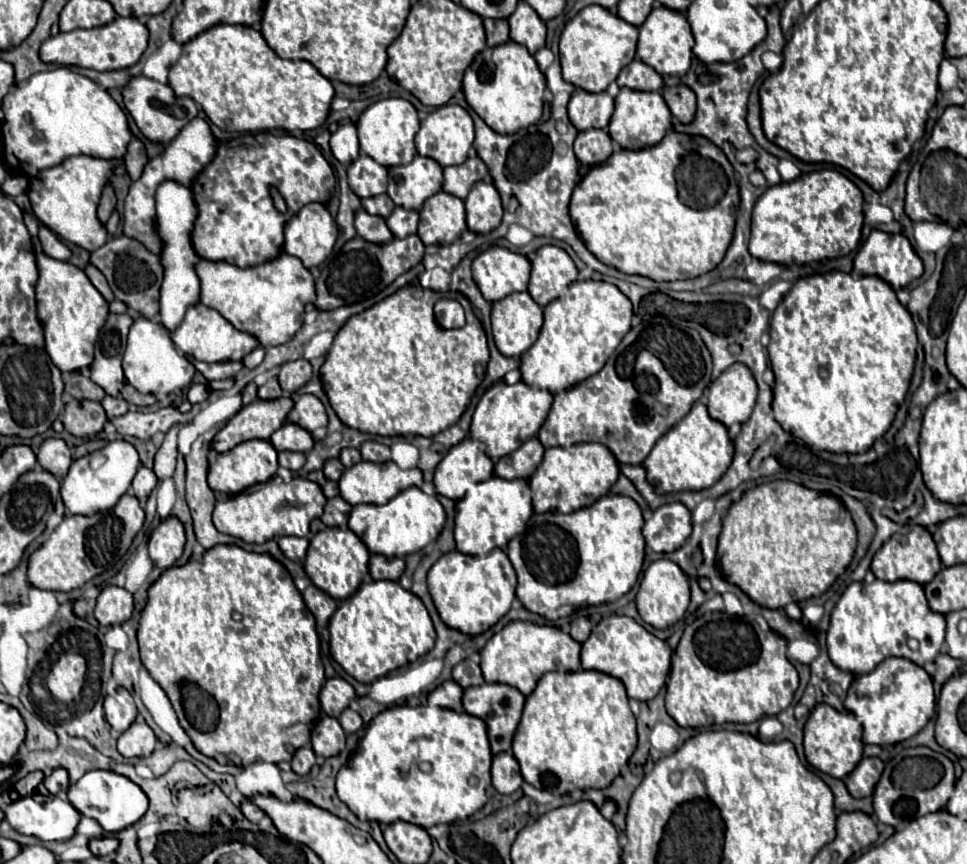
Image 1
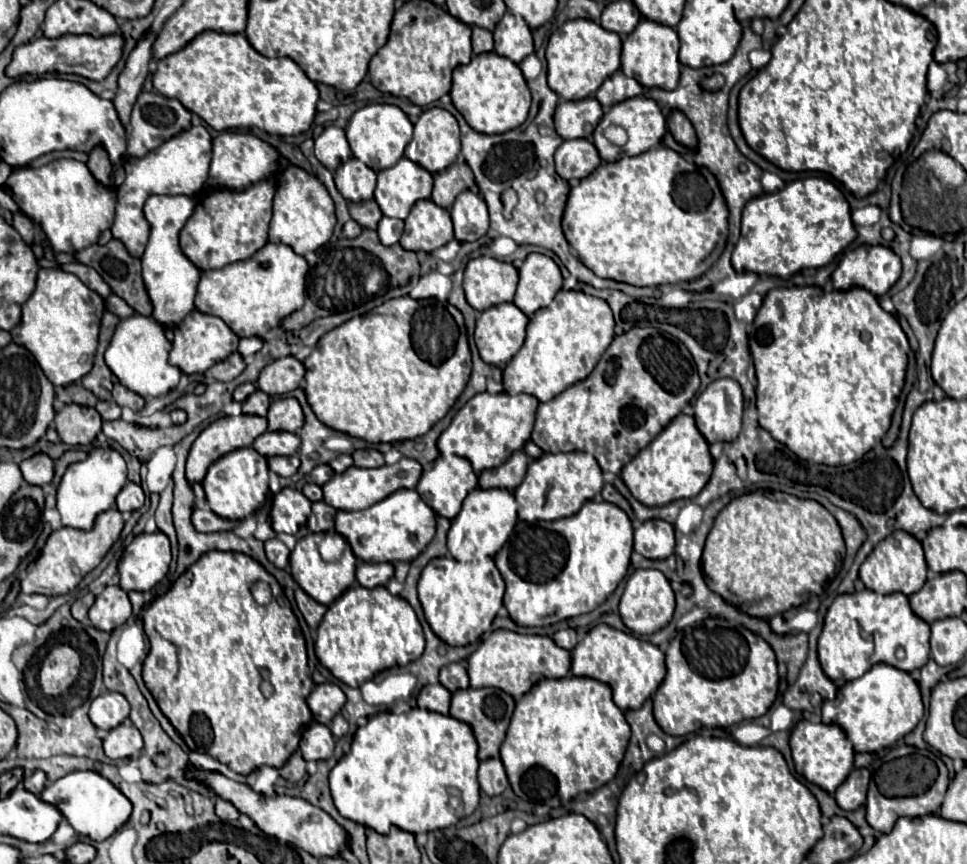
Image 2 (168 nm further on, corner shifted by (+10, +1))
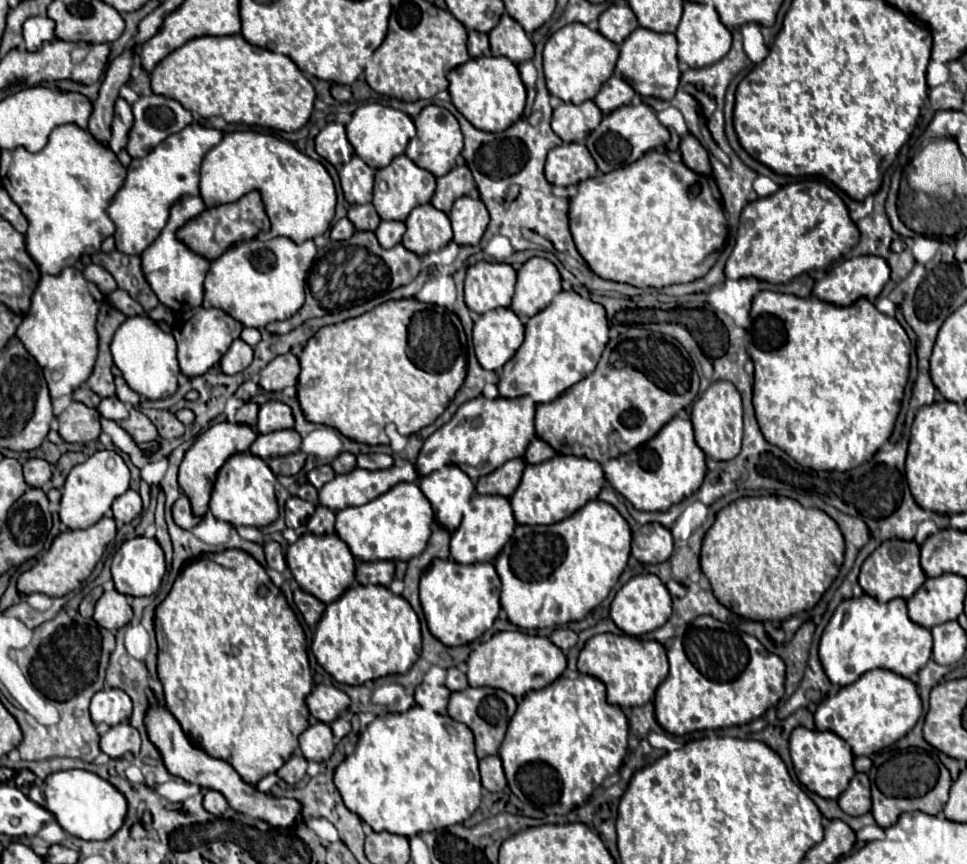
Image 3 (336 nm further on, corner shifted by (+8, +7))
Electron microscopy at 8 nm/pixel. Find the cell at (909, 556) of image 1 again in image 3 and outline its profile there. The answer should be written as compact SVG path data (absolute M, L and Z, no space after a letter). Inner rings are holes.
M891 539L881 543L861 565L861 573L859 573L859 585L863 589L863 593L867 593L869 597L887 603L895 597L901 599L909 599L917 587L921 587L921 583L925 583L925 573L919 565L919 547L915 541L899 541L899 539Z

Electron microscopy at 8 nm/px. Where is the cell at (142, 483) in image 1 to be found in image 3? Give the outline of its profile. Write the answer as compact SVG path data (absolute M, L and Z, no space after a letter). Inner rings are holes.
M127 491L125 495L117 497L113 503L113 519L131 523L141 513L141 497L137 491Z

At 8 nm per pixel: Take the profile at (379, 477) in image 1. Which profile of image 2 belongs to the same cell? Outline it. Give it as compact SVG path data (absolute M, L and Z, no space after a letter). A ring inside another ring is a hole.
M401 459L395 465L383 465L375 469L363 469L363 467L351 467L343 473L335 473L325 485L323 485L323 501L329 503L335 509L343 511L361 511L367 509L379 501L383 501L387 495L391 495L397 489L415 489L419 477L421 477L421 465L415 459Z

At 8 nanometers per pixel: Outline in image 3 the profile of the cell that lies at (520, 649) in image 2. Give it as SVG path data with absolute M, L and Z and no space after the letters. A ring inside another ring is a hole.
M501 631L471 651L467 667L471 687L493 687L503 689L513 697L523 697L525 693L543 689L561 677L567 667L567 659L563 651L545 637L535 637L521 631Z

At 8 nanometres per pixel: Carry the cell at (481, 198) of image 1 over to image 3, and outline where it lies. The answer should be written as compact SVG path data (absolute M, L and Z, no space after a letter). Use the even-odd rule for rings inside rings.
M471 197L457 199L449 211L449 219L453 225L453 241L457 245L479 245L489 225L489 213L483 201Z

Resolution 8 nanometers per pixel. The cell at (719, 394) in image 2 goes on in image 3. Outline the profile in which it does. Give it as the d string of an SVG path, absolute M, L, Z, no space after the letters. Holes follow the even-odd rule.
M715 381L709 389L693 403L691 423L695 431L695 441L705 453L705 457L715 461L731 461L741 451L743 437L743 405L741 395L729 381Z

